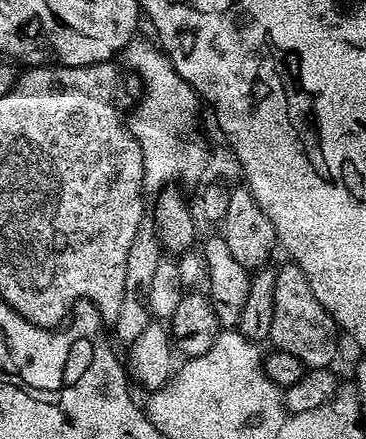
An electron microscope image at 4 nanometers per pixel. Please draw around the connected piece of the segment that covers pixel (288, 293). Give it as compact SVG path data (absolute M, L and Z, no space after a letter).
M290 261L287 264L287 267L277 268L274 276L276 313L272 313L272 333L269 342L274 343L273 346L277 350L292 353L292 357L300 357L300 361L307 369L330 367L338 355L340 328L324 309L324 305L316 301L316 293L312 293L312 285L297 263Z

